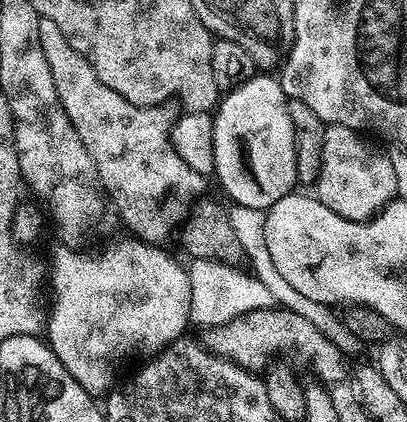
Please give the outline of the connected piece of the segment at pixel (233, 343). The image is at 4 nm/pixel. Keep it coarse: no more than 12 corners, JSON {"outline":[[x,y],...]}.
{"outline":[[280,306],[206,328],[203,346],[252,373],[275,347],[320,384],[348,360],[312,322]]}

